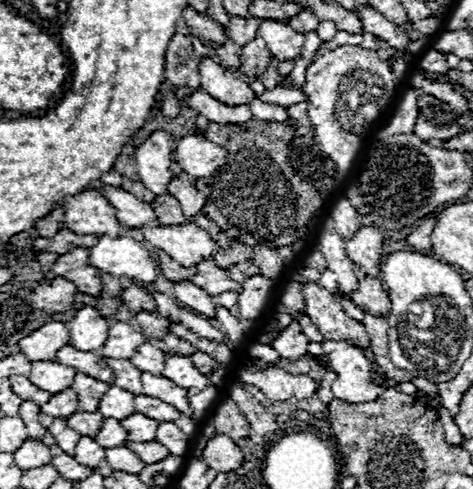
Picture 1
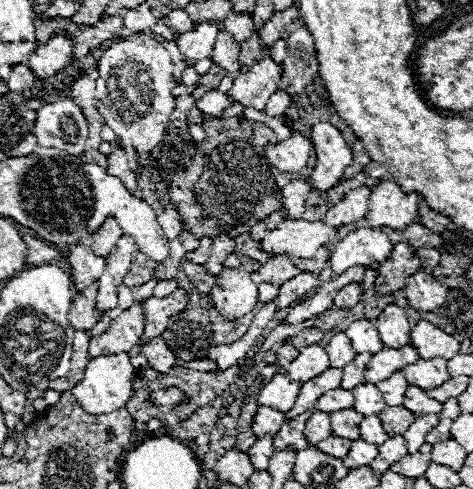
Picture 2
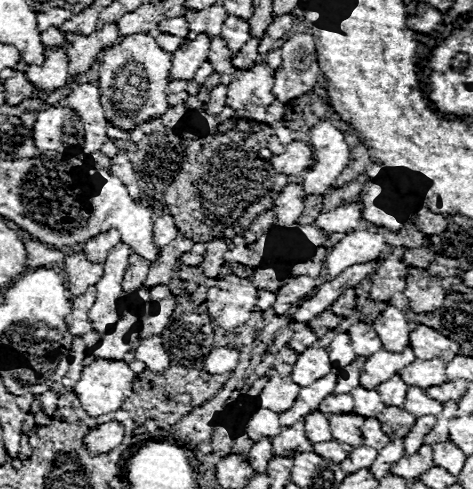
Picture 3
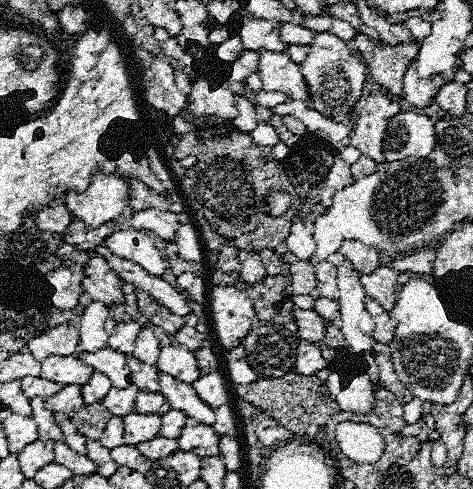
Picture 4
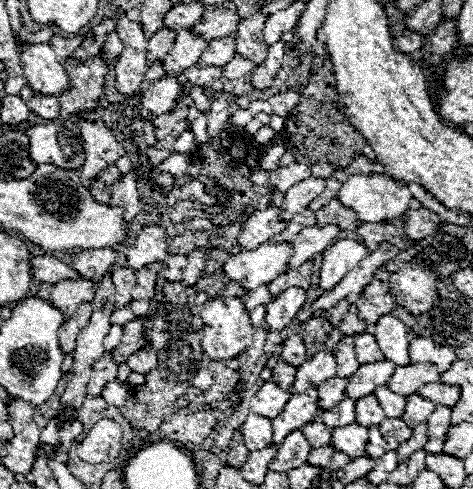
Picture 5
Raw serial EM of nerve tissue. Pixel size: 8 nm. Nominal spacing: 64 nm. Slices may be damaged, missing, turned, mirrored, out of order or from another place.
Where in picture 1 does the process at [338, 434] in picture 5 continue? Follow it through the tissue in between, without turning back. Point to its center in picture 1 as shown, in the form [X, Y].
[139, 428]

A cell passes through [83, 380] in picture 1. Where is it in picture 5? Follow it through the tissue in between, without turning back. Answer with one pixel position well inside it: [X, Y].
[394, 404]

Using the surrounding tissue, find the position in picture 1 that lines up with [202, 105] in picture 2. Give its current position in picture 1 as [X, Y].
[286, 115]

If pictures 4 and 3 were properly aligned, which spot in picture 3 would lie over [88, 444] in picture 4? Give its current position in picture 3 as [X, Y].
[398, 448]

